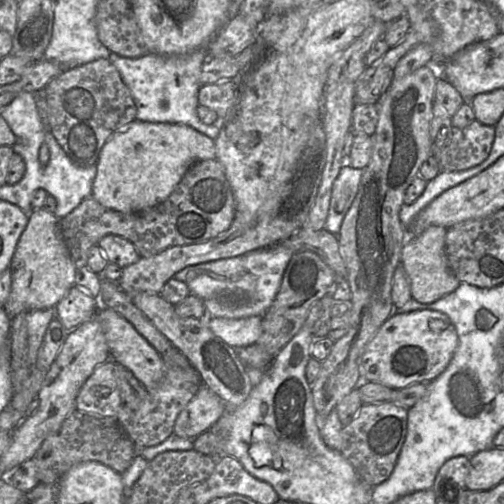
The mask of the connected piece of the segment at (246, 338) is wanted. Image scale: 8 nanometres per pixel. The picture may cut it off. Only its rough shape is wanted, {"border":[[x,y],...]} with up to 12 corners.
{"border":[[262,316],[207,318],[208,328],[232,347],[257,342]]}

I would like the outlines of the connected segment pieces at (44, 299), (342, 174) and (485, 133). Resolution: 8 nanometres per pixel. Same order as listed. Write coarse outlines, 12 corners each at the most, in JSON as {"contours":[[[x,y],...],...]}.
{"contours":[[[33,209],[10,263],[3,305],[55,308],[76,267],[59,219]],[[343,165],[333,183],[324,229],[337,238],[363,169]],[[474,120],[454,128],[435,157],[442,172],[484,162],[495,126]]]}

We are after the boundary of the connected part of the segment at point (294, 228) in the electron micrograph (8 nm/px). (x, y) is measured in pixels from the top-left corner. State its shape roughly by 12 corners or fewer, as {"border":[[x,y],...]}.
{"border":[[322,120],[270,212],[124,268],[126,293],[160,293],[185,267],[276,245],[301,231],[325,164]]}

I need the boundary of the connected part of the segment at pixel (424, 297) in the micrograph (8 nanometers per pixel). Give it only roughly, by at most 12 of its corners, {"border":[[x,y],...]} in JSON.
{"border":[[431,226],[401,254],[412,298],[431,304],[455,291],[447,230]]}

